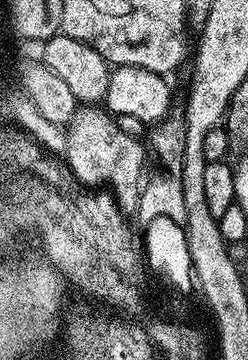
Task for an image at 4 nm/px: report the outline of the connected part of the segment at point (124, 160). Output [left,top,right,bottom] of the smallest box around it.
[63,106,144,214]

